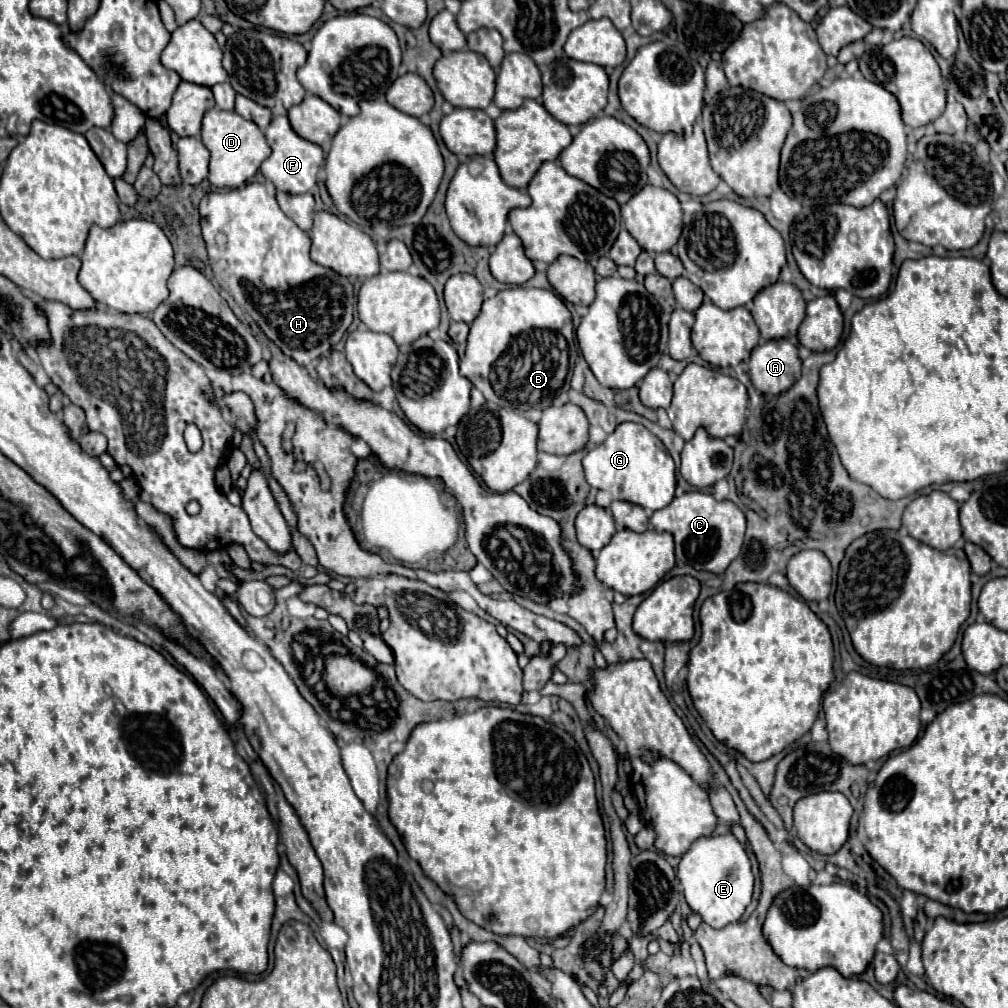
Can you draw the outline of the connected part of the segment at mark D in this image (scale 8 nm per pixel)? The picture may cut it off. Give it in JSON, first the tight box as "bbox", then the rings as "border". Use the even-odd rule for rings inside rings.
{"bbox":[202,108,270,188],"border":[[[212,108],[204,114],[202,142],[210,150],[208,180],[216,188],[242,188],[246,180],[250,180],[260,170],[260,164],[270,156],[270,146],[264,138],[264,132],[256,124],[244,120],[236,112],[224,112],[220,108]]]}

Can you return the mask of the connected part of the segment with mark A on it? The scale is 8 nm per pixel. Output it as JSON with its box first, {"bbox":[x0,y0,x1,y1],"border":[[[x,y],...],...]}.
{"bbox":[750,340,802,394],"border":[[[768,340],[752,350],[750,380],[762,394],[782,394],[802,376],[798,348],[786,340]]]}

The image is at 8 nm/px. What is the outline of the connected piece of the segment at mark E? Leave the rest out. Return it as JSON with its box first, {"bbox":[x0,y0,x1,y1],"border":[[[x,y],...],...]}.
{"bbox":[676,834,754,928],"border":[[[732,834],[698,838],[682,856],[676,874],[684,888],[688,906],[712,928],[724,928],[740,920],[752,900],[754,876],[750,870],[750,860]]]}

